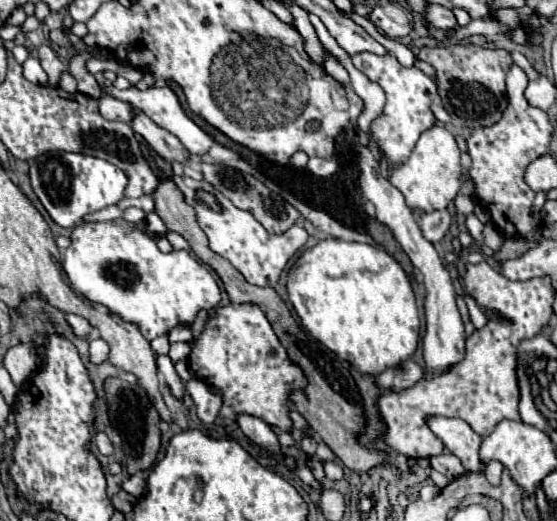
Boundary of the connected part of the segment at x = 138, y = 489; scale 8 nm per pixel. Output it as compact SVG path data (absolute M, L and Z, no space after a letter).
M136 475L129 477L122 486L124 486L124 490L128 490L130 496L134 496L136 499L141 498L147 492L146 480Z

